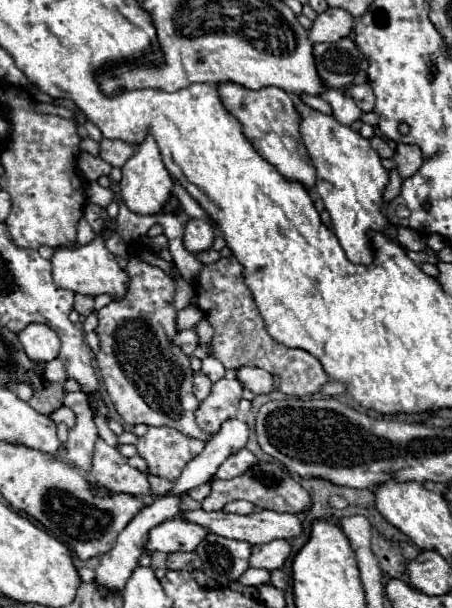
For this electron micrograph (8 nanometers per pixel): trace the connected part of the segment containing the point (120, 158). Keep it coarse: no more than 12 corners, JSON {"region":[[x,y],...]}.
{"region":[[102,139],[100,157],[122,167],[134,147],[124,141]]}

